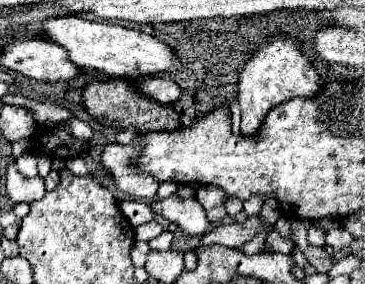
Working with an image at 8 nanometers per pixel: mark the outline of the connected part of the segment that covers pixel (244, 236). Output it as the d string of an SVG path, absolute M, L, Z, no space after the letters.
M248 217L246 223L238 225L238 223L230 223L230 225L218 225L212 231L208 231L202 239L200 239L200 247L208 247L208 245L224 245L224 247L234 247L240 249L244 243L248 243L256 233L260 231L260 219L256 217Z

